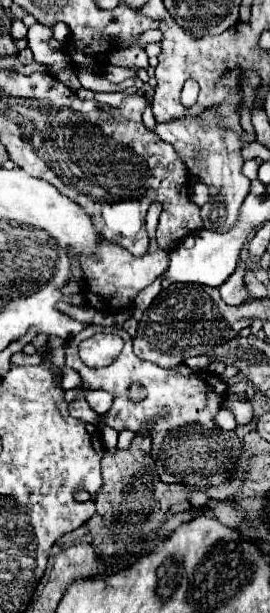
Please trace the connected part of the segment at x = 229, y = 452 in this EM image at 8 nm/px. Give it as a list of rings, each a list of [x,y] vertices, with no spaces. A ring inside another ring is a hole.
[[[88,325],[82,329],[76,337],[72,337],[66,343],[66,367],[74,369],[82,377],[82,385],[70,391],[64,391],[66,401],[74,401],[76,397],[84,395],[88,389],[104,389],[112,393],[114,403],[110,411],[102,417],[104,423],[116,431],[120,429],[132,429],[138,433],[138,429],[154,429],[154,445],[152,445],[152,457],[156,461],[160,479],[164,483],[180,483],[180,485],[190,485],[190,487],[204,487],[212,483],[222,483],[236,465],[236,459],[242,451],[242,445],[234,431],[222,431],[214,425],[212,417],[218,413],[224,401],[224,381],[210,373],[210,371],[198,371],[194,373],[188,369],[184,363],[178,365],[176,369],[162,369],[150,361],[142,361],[134,355],[132,351],[132,337],[118,327],[100,327],[100,325]],[[96,333],[116,333],[124,339],[124,349],[120,355],[110,363],[108,367],[86,367],[82,359],[78,357],[78,345],[96,335]],[[132,383],[142,385],[146,389],[148,397],[142,401],[132,401],[128,397],[128,389]],[[168,409],[166,419],[156,419],[156,415]]]

